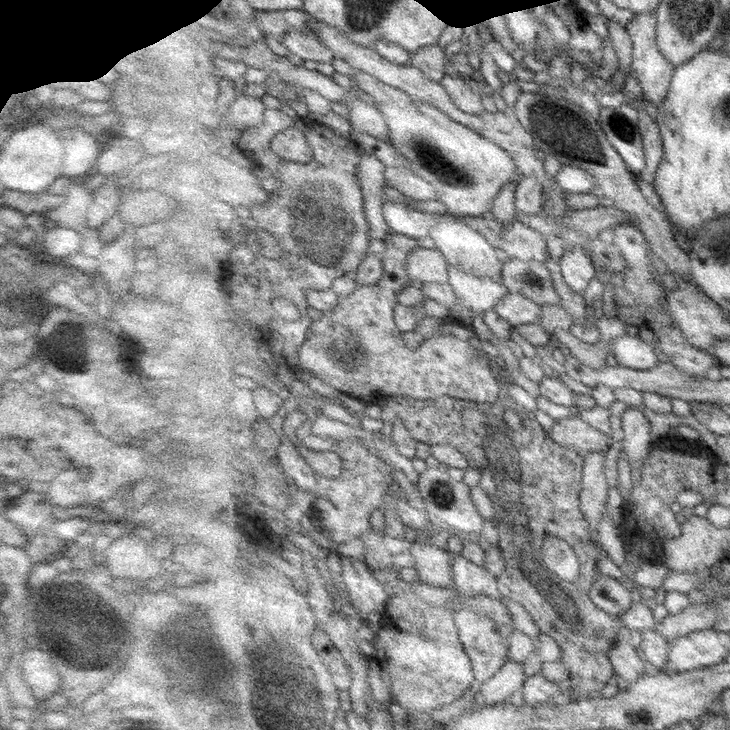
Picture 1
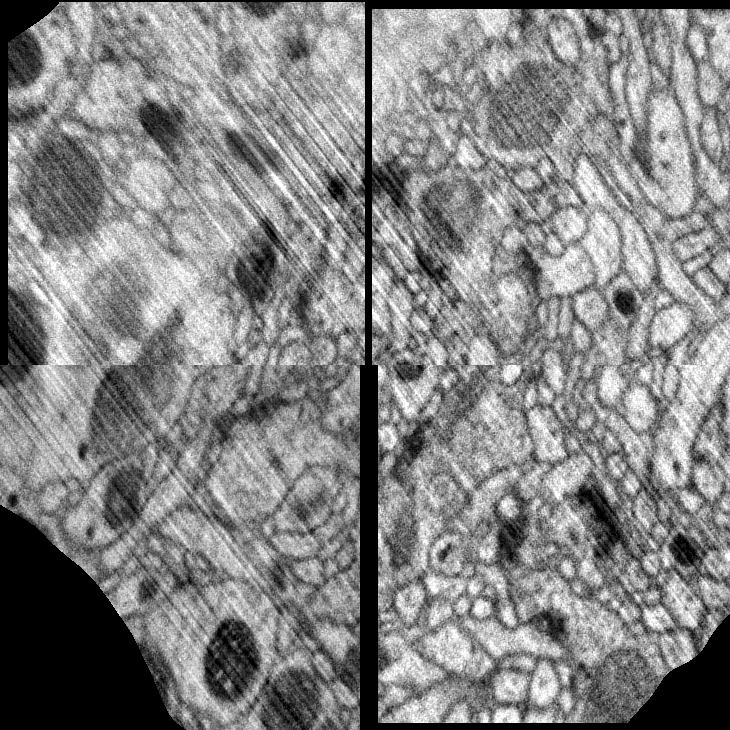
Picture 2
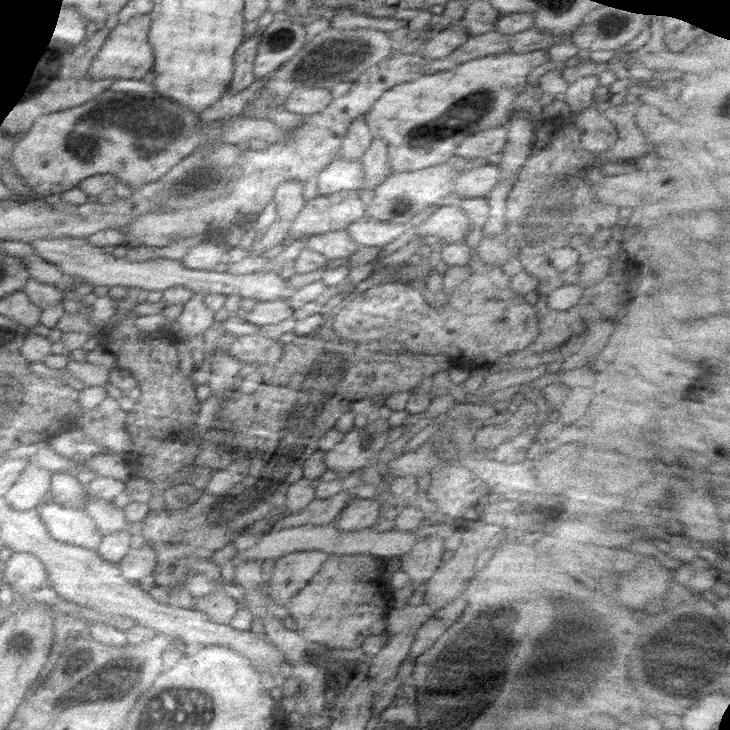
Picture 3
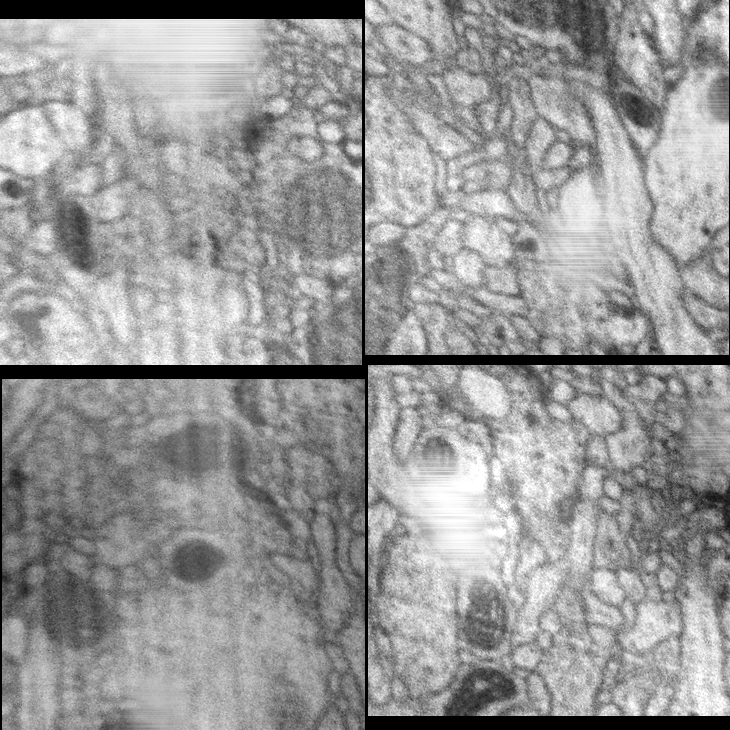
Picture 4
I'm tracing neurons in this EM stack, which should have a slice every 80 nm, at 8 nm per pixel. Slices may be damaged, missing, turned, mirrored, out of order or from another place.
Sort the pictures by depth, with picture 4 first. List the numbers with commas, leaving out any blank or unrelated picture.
4, 2, 1, 3

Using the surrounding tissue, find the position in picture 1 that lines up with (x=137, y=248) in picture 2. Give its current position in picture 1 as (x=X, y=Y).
(x=170, y=609)

